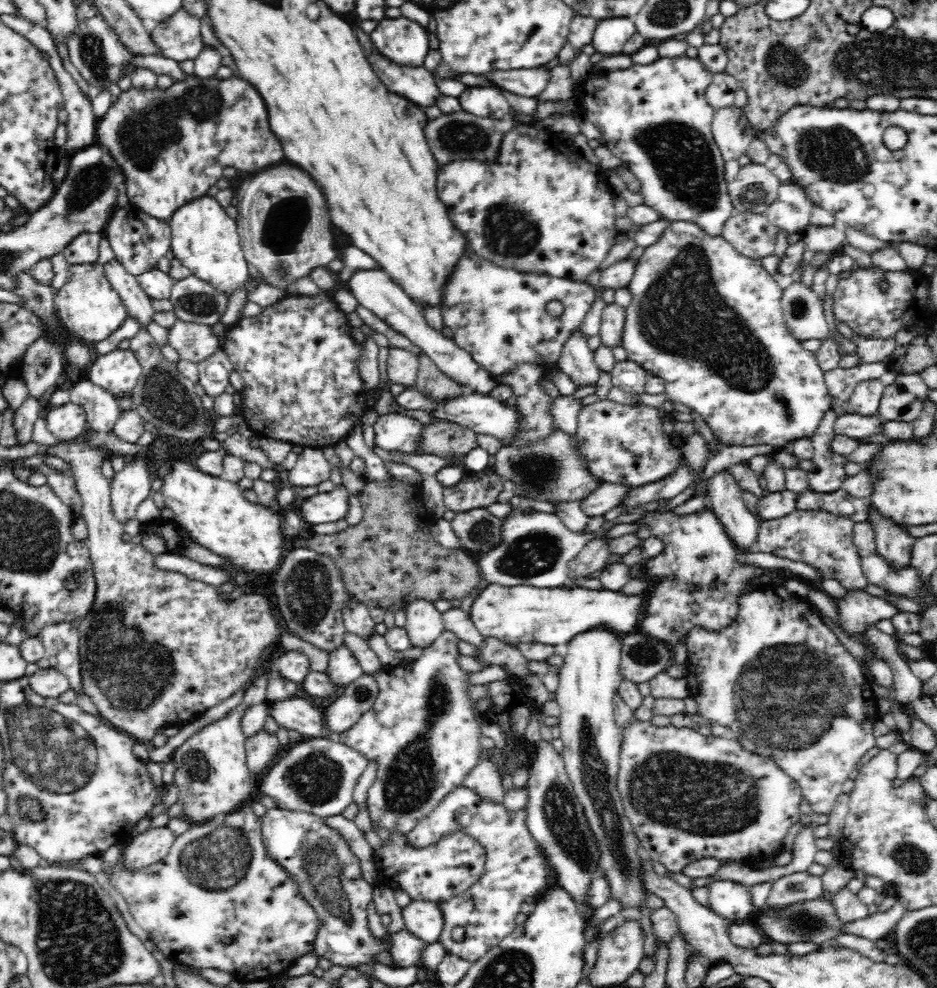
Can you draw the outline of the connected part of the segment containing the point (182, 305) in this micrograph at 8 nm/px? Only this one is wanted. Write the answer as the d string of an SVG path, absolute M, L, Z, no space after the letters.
M191 275L172 286L169 299L178 319L214 325L224 314L230 294L222 294L210 283Z

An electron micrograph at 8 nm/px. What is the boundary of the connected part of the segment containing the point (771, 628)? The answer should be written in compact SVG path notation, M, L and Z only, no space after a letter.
M781 586L758 588L740 595L737 601L738 614L730 626L722 628L720 632L692 628L686 635L687 673L685 680L690 692L689 698L696 701L697 712L702 718L728 727L731 736L735 737L745 750L774 759L779 768L798 781L803 798L808 800L812 810L817 812L817 816L825 817L832 810L834 801L842 794L842 785L849 780L856 764L870 749L875 747L876 737L872 733L872 727L880 719L880 714L876 707L877 698L873 694L871 681L860 670L861 666L852 654L838 641L836 634L826 626L821 616L813 612L812 605L808 601L797 600Z

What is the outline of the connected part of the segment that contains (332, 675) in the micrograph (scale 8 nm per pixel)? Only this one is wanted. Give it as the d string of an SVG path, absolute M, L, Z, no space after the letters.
M346 644L330 653L330 661L325 674L334 687L346 687L355 682L356 678L360 678L363 673L360 664Z

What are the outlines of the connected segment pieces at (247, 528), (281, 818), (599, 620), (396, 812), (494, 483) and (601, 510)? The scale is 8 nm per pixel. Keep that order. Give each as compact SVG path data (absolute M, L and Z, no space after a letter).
M180 459L165 476L161 492L175 514L174 520L204 548L238 566L245 574L274 573L282 560L282 517L259 503L250 502L234 482L204 474L193 462Z
M271 807L261 816L262 840L266 852L272 860L275 860L286 870L287 874L297 884L302 899L308 903L321 920L320 932L314 942L315 953L331 964L356 968L361 963L374 964L376 955L381 951L388 951L391 947L390 936L378 940L372 936L367 923L368 904L373 902L373 890L375 885L368 883L362 875L360 859L354 855L346 839L330 824L324 821L324 817L310 814L309 812L291 811L278 807Z
M490 583L474 600L471 611L471 620L476 629L484 637L494 637L507 645L518 646L526 643L539 643L562 649L568 645L576 635L588 633L593 629L604 628L616 634L629 634L639 628L640 618L645 614L646 595L624 595L620 591L588 590L587 588L536 588L530 585L502 586Z
M444 630L439 638L417 660L403 662L394 667L383 666L376 671L378 698L370 711L365 712L353 727L341 732L336 740L358 751L369 762L378 765L374 782L370 785L365 805L376 826L391 834L407 834L422 818L454 788L463 784L466 775L481 762L480 715L474 713L474 702L468 696L469 674L458 664L458 635Z
M492 466L480 472L467 470L457 484L443 488L443 502L455 513L484 508L496 502L504 490L504 482Z
M604 481L581 502L581 509L590 517L603 516L619 506L629 488L626 484L610 484Z

